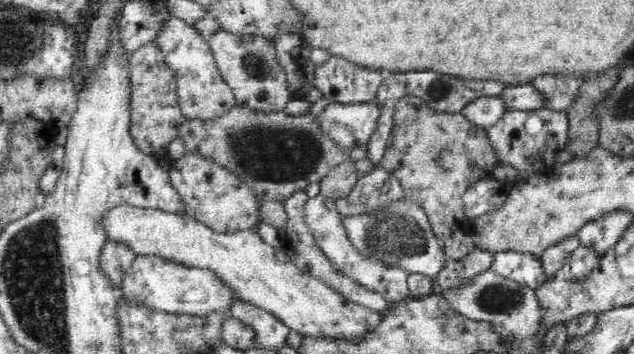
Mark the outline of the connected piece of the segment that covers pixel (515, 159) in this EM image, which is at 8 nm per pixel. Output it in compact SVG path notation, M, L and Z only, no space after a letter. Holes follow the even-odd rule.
M509 109L503 117L491 127L487 128L490 144L500 161L518 169L520 172L539 172L544 168L553 166L557 153L565 149L569 141L570 121L566 109L555 111L554 109L527 110ZM537 115L543 122L543 127L536 135L531 135L525 130L525 121L529 116Z

